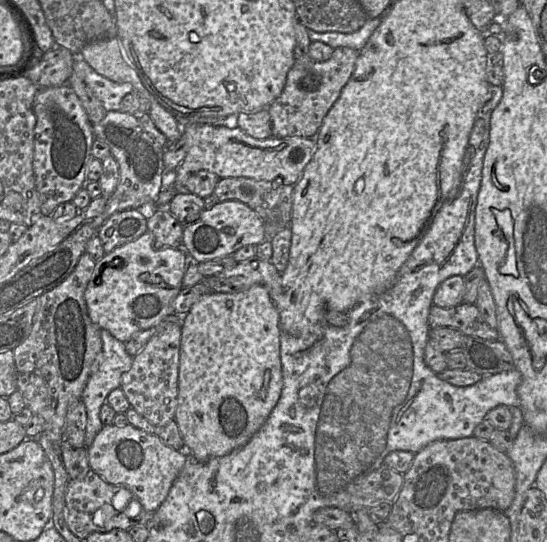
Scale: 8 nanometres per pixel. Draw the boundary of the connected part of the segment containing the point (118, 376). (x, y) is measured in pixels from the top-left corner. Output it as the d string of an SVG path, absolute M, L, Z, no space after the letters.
M101 329L100 333L102 361L90 375L81 398L87 411L85 448L92 445L103 428L100 419L101 407L111 391L121 388L122 375L131 368L134 358L126 352L124 342L105 329Z

